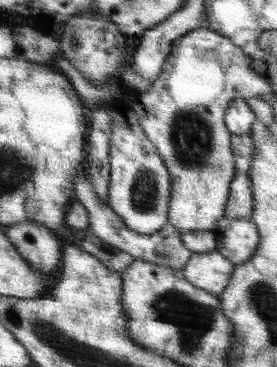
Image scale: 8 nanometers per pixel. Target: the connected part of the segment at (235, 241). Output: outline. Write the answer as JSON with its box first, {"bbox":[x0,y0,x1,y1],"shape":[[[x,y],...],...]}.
{"bbox":[212,217,260,264],"shape":[[[224,217],[212,231],[217,241],[215,251],[235,264],[248,261],[260,243],[257,225],[249,218]]]}

